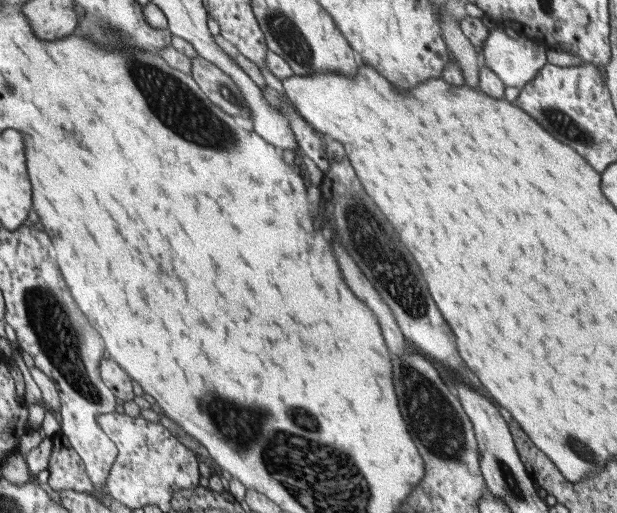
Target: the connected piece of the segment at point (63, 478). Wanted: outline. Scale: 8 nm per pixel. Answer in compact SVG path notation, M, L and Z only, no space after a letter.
M62 433L51 437L53 448L49 459L48 485L56 492L72 490L74 492L94 494L95 487L76 450L67 444Z

